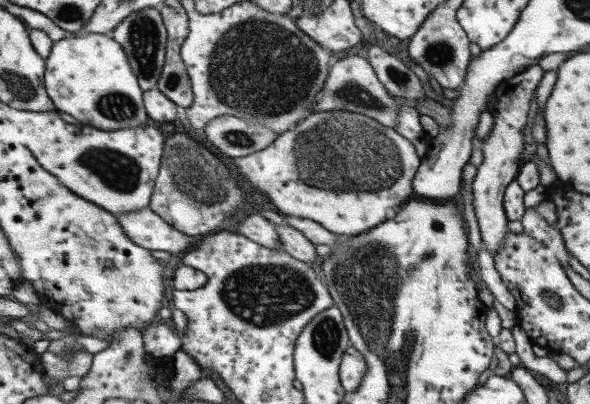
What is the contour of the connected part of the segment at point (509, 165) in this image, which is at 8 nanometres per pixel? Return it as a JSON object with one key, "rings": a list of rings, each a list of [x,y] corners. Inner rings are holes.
{"rings":[[[538,65],[527,67],[524,71],[501,81],[487,98],[486,106],[492,115],[492,129],[482,140],[482,162],[476,168],[472,181],[471,193],[473,195],[472,205],[474,207],[479,234],[481,237],[481,248],[487,249],[492,257],[504,249],[506,243],[506,222],[503,197],[505,187],[514,180],[518,165],[516,159],[522,151],[522,129],[528,121],[530,101],[534,97],[534,90],[540,81],[544,71]]]}

